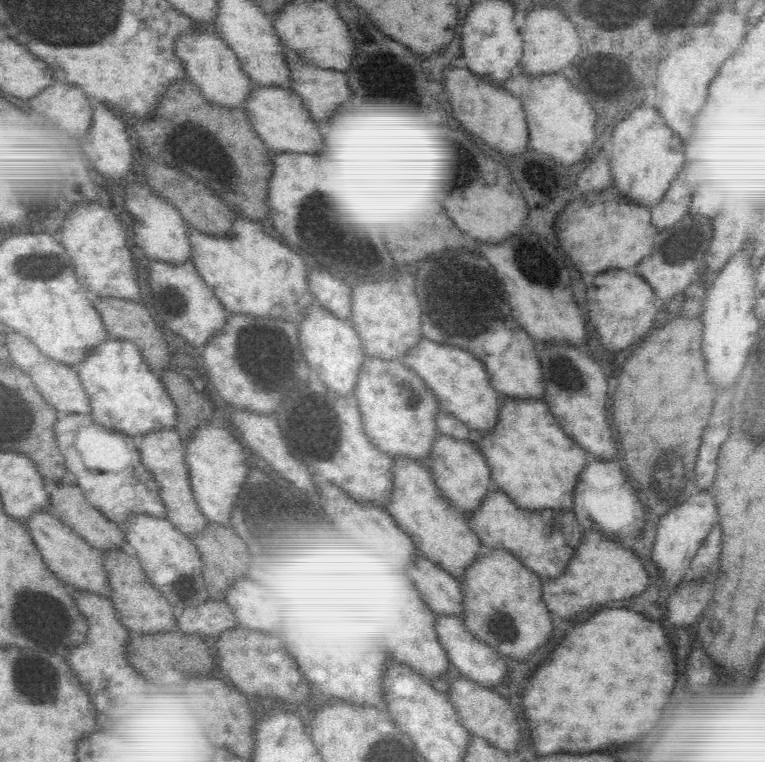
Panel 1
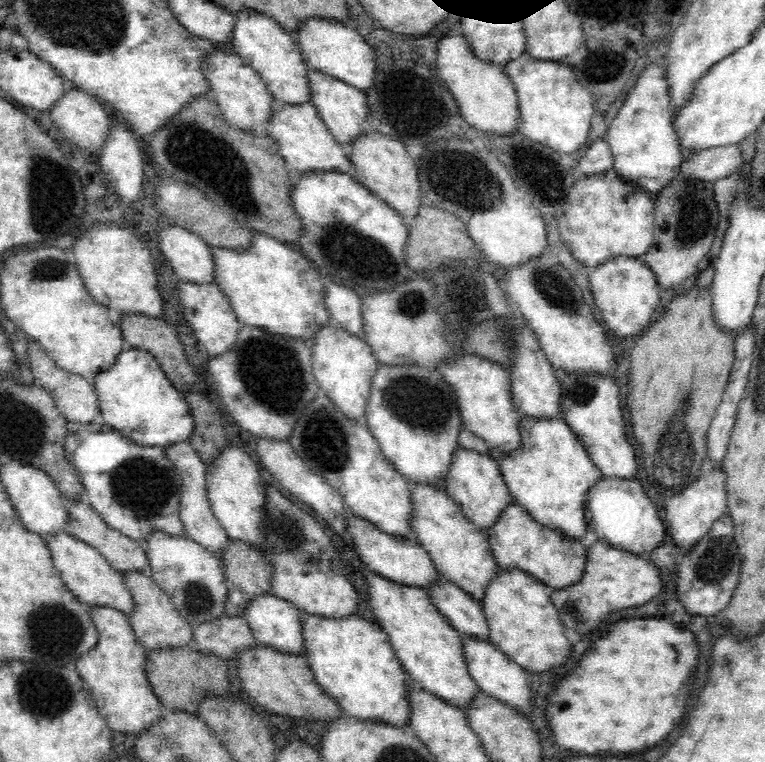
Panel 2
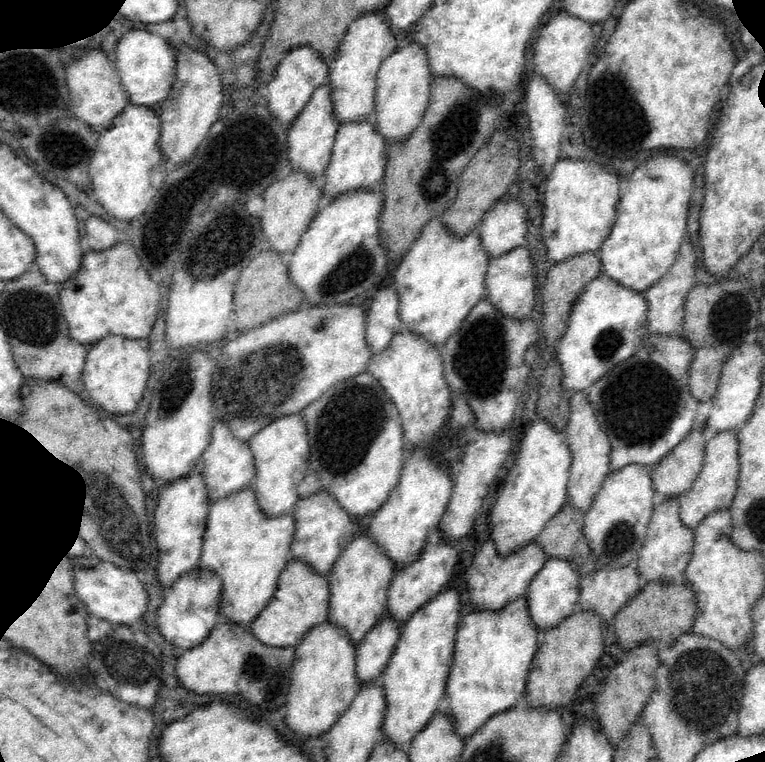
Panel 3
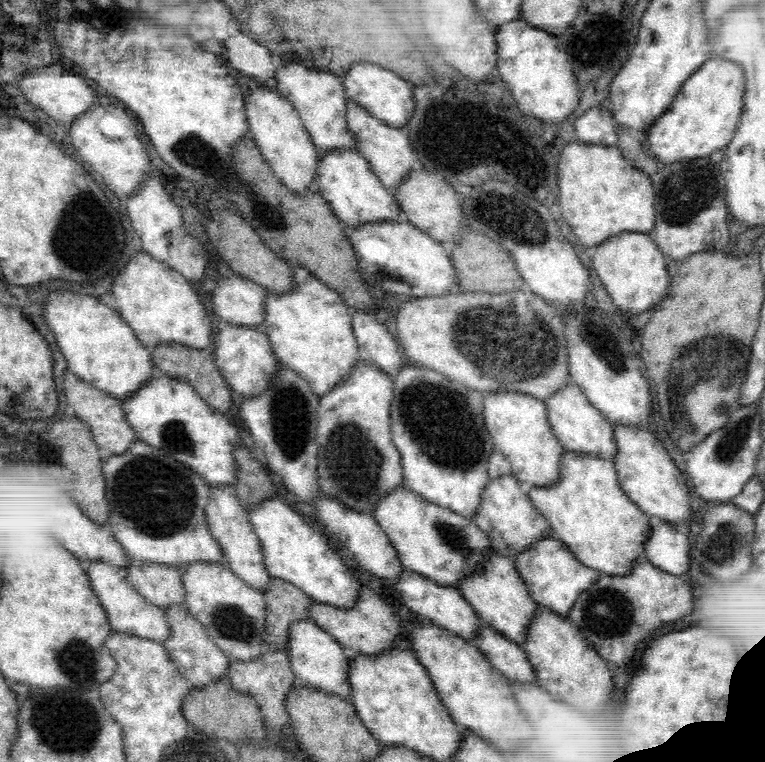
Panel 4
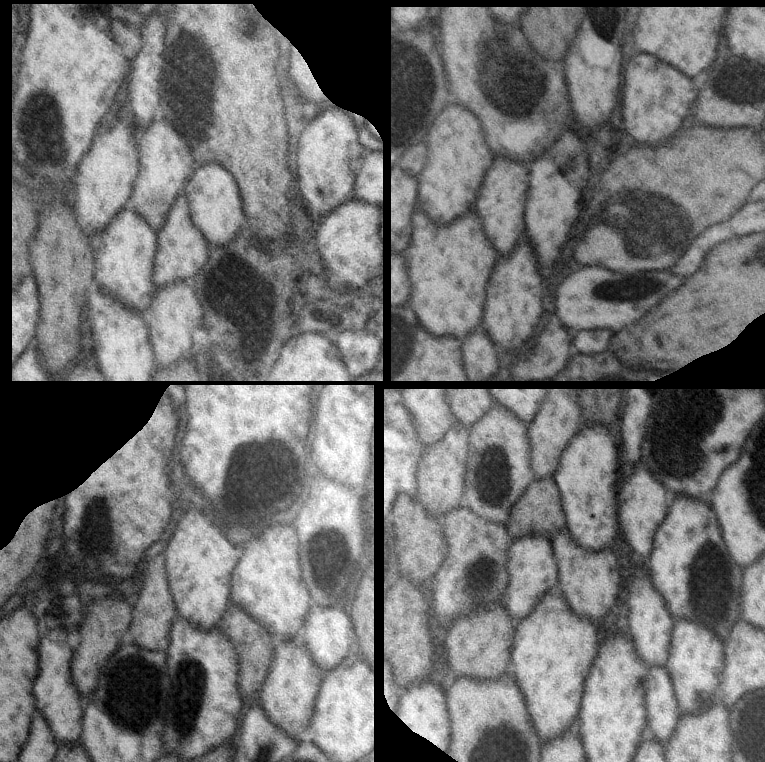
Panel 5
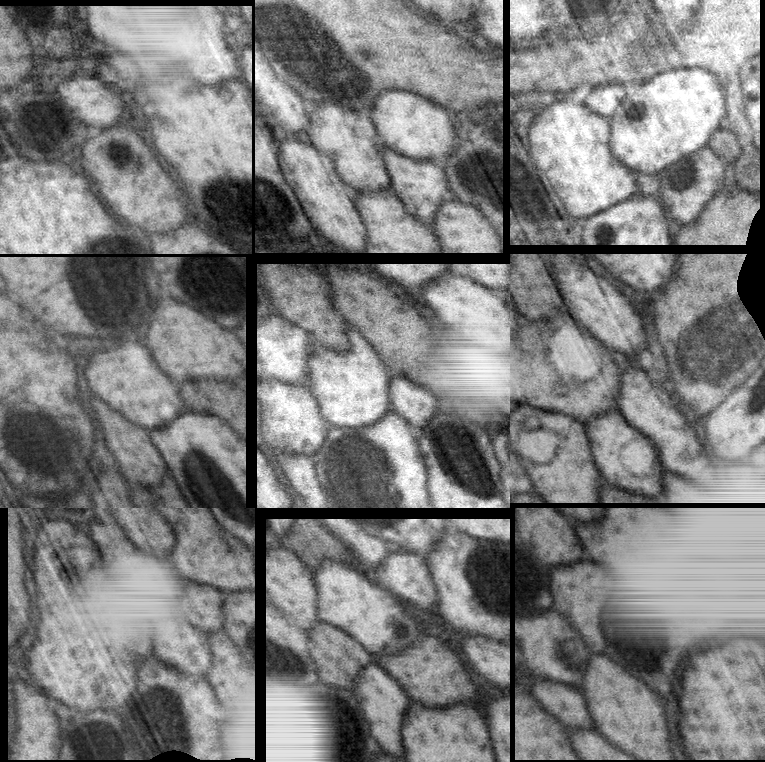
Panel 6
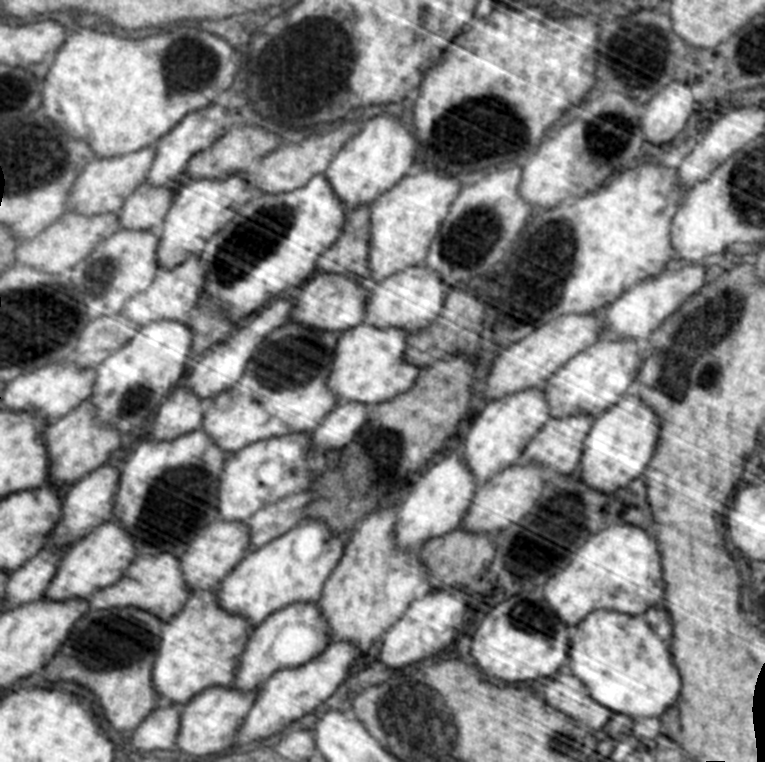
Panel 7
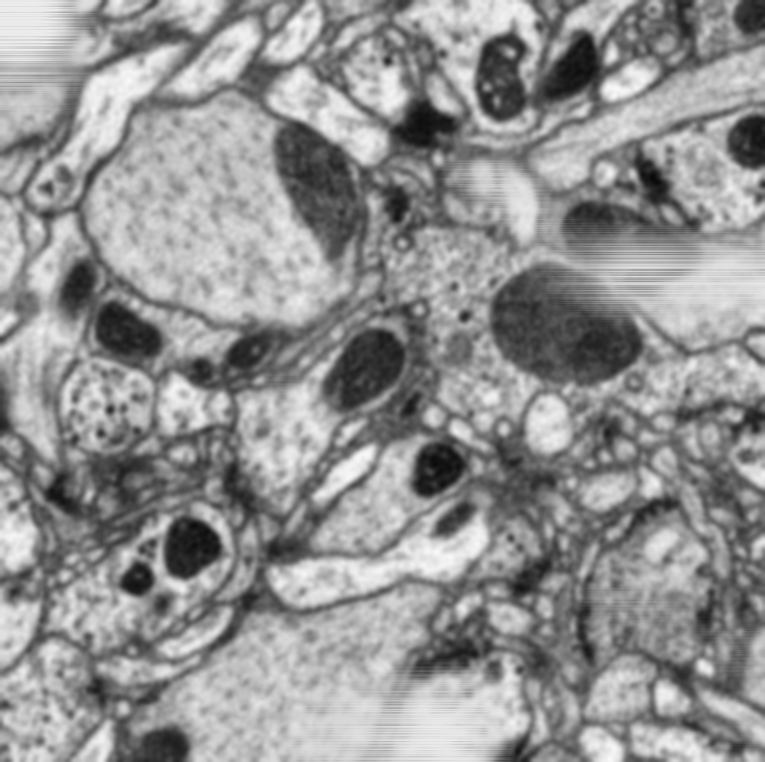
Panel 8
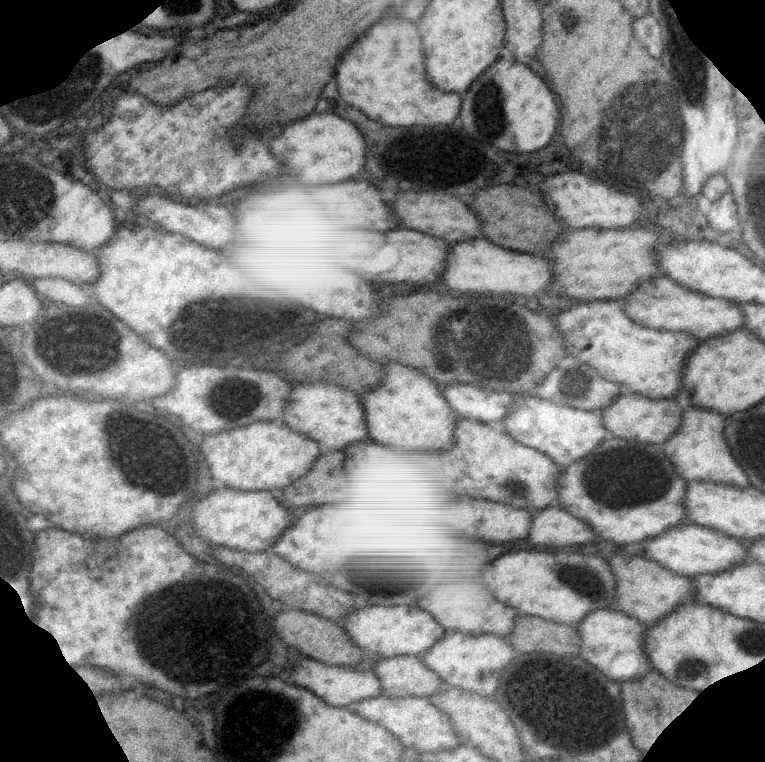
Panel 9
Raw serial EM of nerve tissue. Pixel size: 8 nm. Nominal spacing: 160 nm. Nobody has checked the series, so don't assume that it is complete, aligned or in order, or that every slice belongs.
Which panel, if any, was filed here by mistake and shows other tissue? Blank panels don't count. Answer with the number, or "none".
8

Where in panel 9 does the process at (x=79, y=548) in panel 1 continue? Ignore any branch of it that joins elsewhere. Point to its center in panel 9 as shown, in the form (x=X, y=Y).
(x=415, y=721)

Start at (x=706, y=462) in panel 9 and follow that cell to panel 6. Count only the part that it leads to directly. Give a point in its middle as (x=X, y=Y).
(x=580, y=589)

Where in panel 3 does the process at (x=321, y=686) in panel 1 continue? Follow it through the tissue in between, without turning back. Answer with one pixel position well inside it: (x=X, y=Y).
(x=494, y=650)

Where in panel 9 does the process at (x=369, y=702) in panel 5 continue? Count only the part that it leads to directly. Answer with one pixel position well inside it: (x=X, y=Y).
(x=410, y=410)

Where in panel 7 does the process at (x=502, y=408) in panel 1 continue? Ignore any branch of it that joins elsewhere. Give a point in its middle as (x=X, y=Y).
(x=199, y=648)

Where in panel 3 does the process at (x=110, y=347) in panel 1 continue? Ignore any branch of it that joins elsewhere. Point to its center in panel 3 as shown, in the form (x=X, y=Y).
(x=609, y=319)

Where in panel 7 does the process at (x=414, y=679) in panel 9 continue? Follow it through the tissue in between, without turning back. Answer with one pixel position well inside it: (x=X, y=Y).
(x=145, y=209)

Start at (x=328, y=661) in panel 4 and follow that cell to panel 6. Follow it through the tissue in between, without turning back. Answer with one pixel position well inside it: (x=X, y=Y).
(x=380, y=700)

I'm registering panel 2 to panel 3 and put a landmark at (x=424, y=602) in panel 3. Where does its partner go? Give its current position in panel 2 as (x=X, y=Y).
(x=420, y=603)

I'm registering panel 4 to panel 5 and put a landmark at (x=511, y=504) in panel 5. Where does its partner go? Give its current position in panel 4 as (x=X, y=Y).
(x=283, y=643)

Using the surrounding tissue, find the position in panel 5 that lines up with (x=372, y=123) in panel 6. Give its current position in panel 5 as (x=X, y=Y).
(x=190, y=200)

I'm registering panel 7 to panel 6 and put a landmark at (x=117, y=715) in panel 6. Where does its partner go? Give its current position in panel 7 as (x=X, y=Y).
(x=49, y=105)

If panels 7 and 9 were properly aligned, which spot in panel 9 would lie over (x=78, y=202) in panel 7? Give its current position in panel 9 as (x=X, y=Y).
(x=419, y=732)

